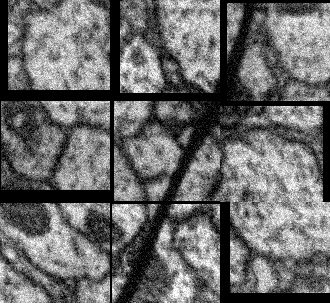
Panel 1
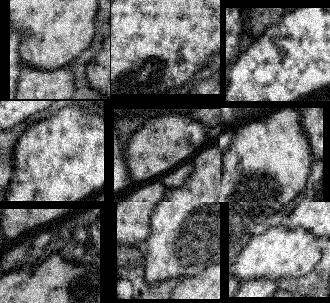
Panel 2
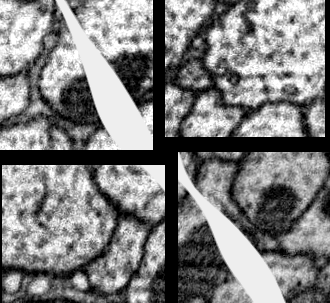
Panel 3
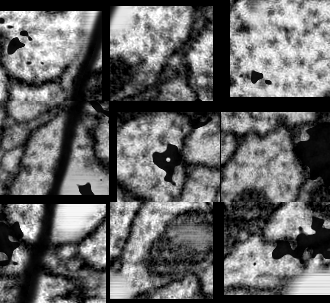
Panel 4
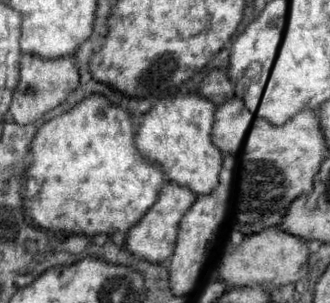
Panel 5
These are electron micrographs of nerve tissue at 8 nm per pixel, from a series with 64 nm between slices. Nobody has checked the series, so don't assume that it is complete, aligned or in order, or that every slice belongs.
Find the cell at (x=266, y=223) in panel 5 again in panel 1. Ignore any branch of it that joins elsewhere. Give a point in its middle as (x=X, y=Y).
(x=98, y=185)

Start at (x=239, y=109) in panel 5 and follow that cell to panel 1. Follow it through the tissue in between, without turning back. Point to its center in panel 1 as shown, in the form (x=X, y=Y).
(x=153, y=154)

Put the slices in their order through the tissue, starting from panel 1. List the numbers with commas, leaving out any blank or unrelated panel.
1, 3, 4, 2, 5

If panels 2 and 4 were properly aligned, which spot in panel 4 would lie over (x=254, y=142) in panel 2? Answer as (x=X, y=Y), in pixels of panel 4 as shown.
(x=258, y=155)

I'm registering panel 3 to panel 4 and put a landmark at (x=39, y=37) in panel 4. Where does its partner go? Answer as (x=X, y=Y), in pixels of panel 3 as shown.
(x=21, y=23)

